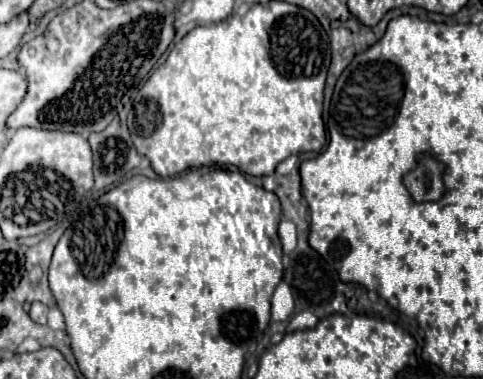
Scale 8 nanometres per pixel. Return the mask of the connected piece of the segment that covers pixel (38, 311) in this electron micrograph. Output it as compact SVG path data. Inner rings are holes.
M32 302L30 308L30 318L38 324L46 324L46 314L48 314L48 306L44 306L42 302Z

